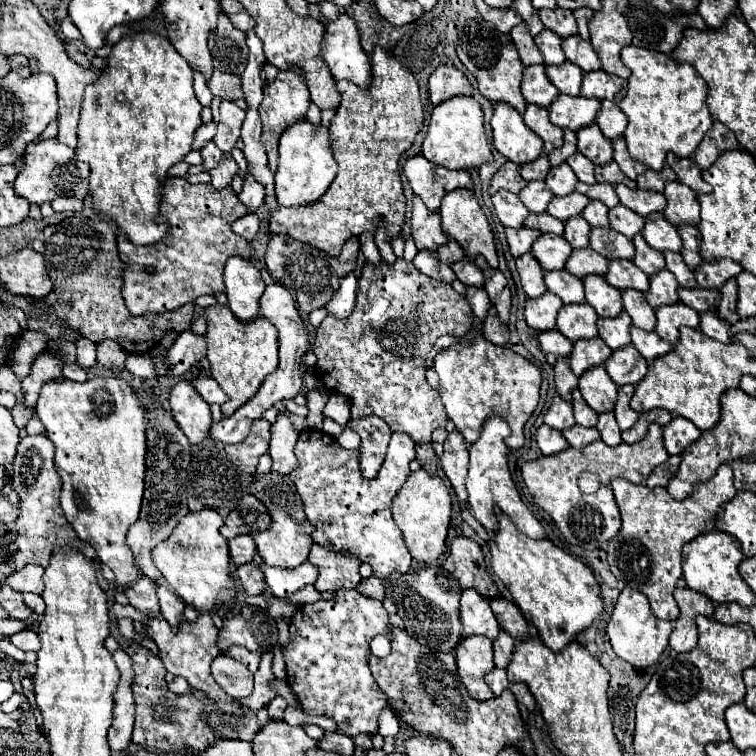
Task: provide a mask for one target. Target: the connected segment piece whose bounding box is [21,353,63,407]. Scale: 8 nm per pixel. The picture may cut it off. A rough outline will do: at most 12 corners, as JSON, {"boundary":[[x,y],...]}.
{"boundary":[[41,353],[21,381],[23,403],[35,407],[41,387],[61,377],[61,359]]}

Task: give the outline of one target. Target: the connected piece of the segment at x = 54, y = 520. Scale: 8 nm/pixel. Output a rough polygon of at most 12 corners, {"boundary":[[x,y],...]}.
{"boundary":[[27,435],[11,487],[19,497],[15,569],[53,549],[95,551],[65,519],[53,443]]}

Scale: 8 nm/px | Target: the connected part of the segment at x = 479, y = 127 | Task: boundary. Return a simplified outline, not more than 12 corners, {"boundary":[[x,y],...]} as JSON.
{"boundary":[[473,97],[433,109],[423,157],[445,169],[493,159]]}

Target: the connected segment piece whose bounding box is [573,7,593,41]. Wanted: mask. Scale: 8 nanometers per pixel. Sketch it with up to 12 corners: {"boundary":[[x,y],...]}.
{"boundary":[[589,7],[575,9],[579,35],[589,41],[587,23],[593,17]]}

